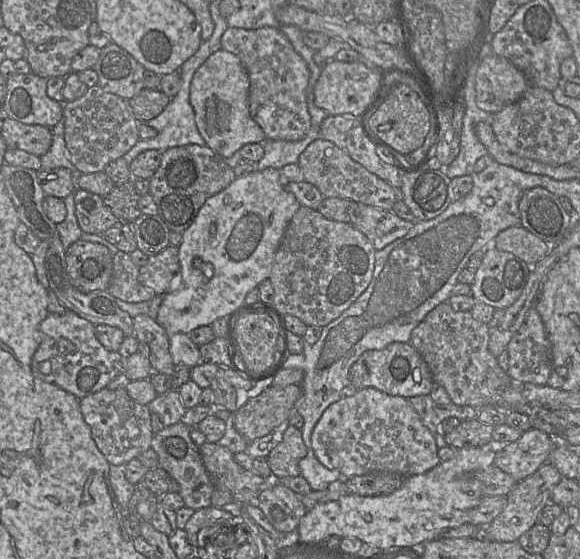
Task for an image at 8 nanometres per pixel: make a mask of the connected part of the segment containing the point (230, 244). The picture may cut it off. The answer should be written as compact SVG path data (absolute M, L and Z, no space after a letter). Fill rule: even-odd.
M266 168L255 170L247 175L236 177L232 183L221 192L209 197L200 208L193 223L182 233L182 242L179 246L179 261L181 276L174 290L164 294L162 305L160 306L156 321L165 329L170 337L175 333L189 334L192 330L203 325L211 325L213 321L220 317L227 316L227 321L233 312L244 302L246 295L261 282L270 278L274 257L281 244L285 230L294 214L301 207L299 201L291 193L285 190L280 183L280 170Z

